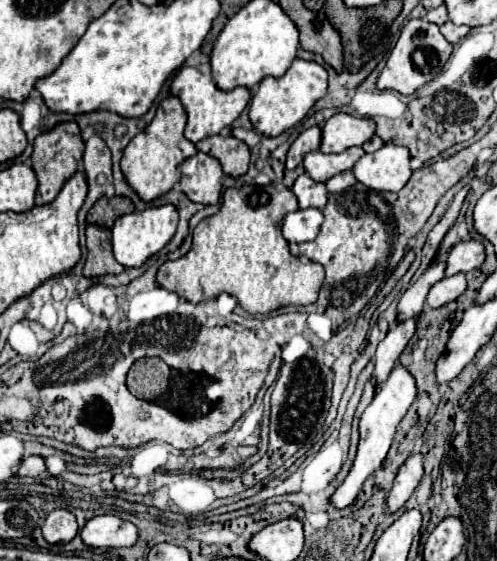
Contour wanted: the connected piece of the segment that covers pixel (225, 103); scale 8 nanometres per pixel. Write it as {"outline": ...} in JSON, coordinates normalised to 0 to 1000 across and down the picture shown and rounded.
{"outline":[[[402,114],[402,118],[366,118],[358,132],[346,143],[342,164],[362,175],[374,203],[378,203],[378,221],[370,242],[382,253],[402,253],[406,246],[443,239],[455,225],[463,225],[483,200],[499,189],[503,182],[503,160],[495,153],[479,153],[471,160],[443,160],[423,132],[423,114]]]}

